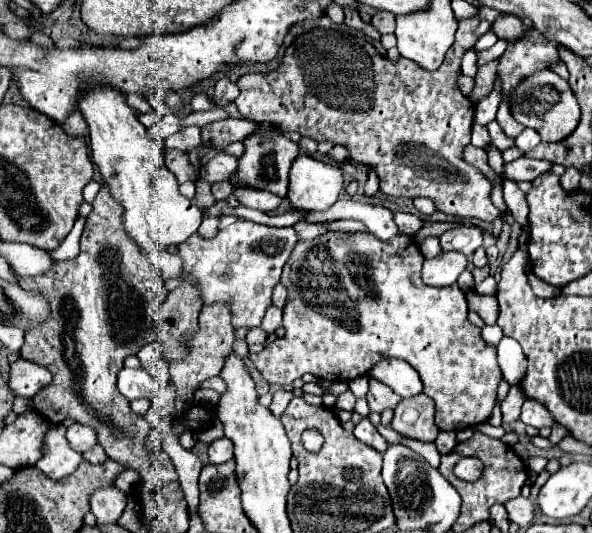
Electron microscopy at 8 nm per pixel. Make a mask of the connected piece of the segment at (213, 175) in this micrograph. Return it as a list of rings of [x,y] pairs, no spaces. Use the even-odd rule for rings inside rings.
[[[219,151],[209,163],[205,163],[201,167],[201,179],[209,181],[209,183],[215,183],[215,181],[227,181],[235,169],[237,169],[237,157],[229,155],[229,153],[223,153]]]

